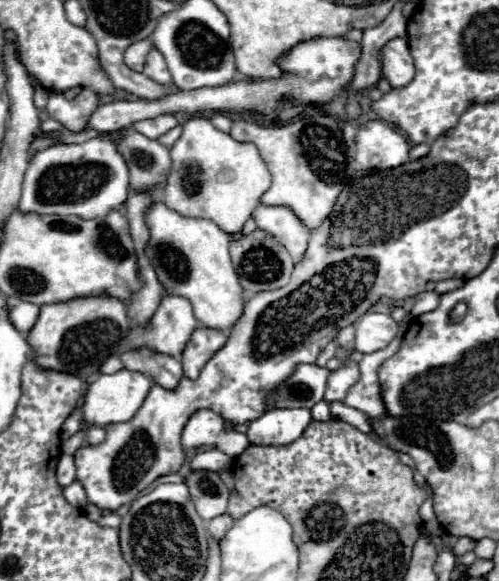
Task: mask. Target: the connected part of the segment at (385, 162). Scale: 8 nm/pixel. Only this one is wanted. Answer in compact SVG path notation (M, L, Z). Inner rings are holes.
M368 121L356 133L356 161L362 169L394 169L408 163L410 143L384 121Z

